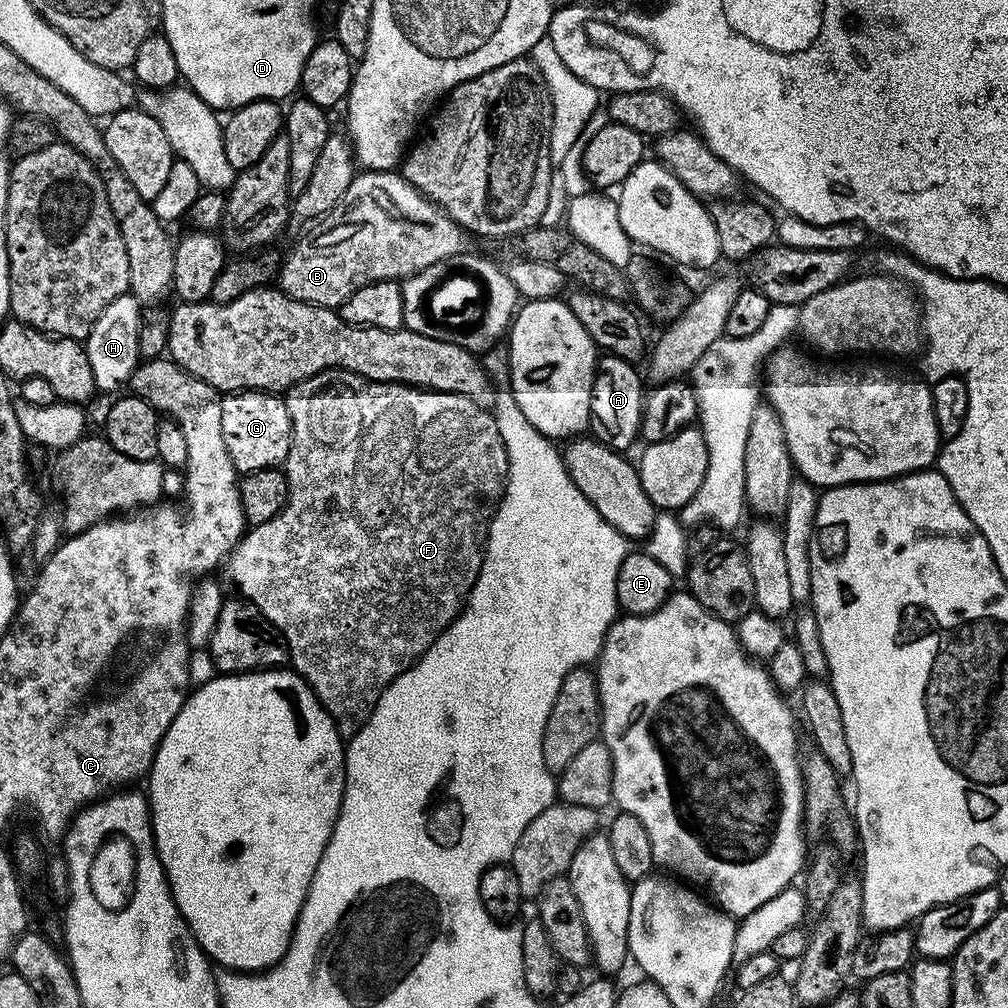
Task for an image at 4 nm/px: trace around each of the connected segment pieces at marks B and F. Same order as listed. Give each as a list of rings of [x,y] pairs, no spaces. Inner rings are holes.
[[[364,170],[353,176],[350,186],[346,190],[346,194],[342,194],[342,198],[338,203],[336,203],[313,228],[316,229],[314,229],[313,232],[306,233],[305,236],[289,250],[288,256],[286,252],[286,255],[283,257],[278,273],[278,287],[280,291],[284,292],[290,298],[301,300],[307,304],[316,304],[320,308],[330,308],[333,310],[339,309],[340,305],[347,302],[353,294],[358,290],[362,290],[362,286],[370,286],[374,282],[382,282],[383,280],[403,282],[407,280],[409,276],[426,270],[426,266],[434,266],[434,262],[442,262],[446,258],[462,256],[469,251],[468,240],[470,240],[470,236],[469,233],[464,231],[462,225],[451,220],[434,201],[428,200],[423,196],[404,175],[396,170],[390,172],[370,172]]]
[[[327,368],[302,382],[293,384],[283,397],[292,419],[292,441],[282,465],[288,480],[288,501],[270,522],[249,527],[235,548],[228,553],[222,573],[284,636],[288,659],[294,671],[304,679],[336,723],[341,737],[351,738],[370,718],[378,698],[400,675],[419,660],[421,654],[438,639],[464,607],[480,573],[488,543],[488,528],[496,514],[504,487],[508,485],[508,451],[502,442],[495,415],[466,394],[432,392],[410,384],[387,384],[368,380],[345,368]]]

